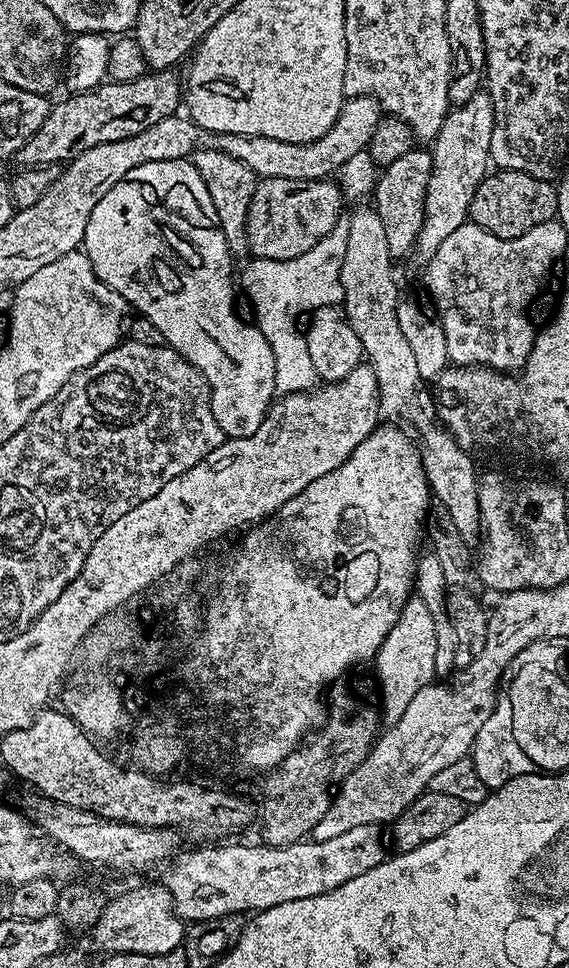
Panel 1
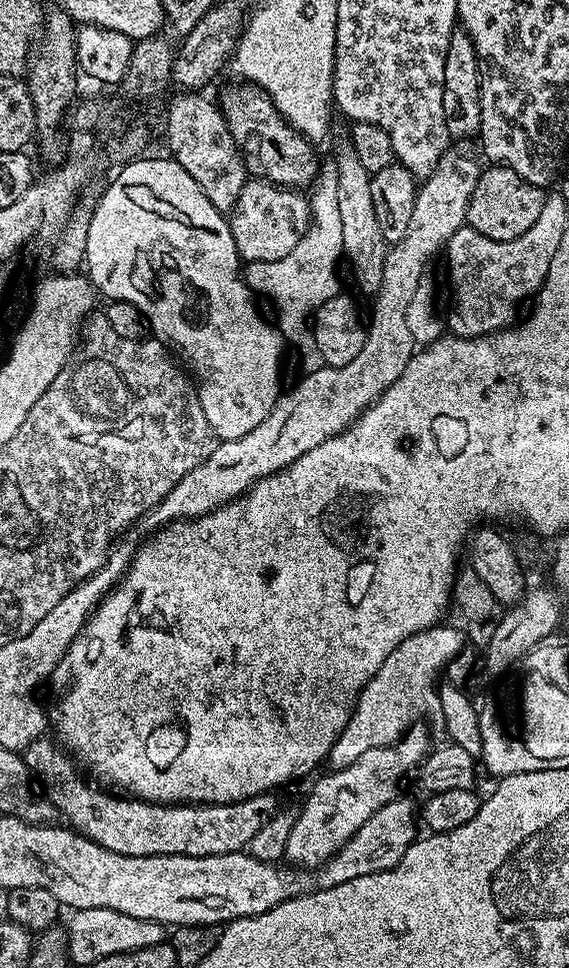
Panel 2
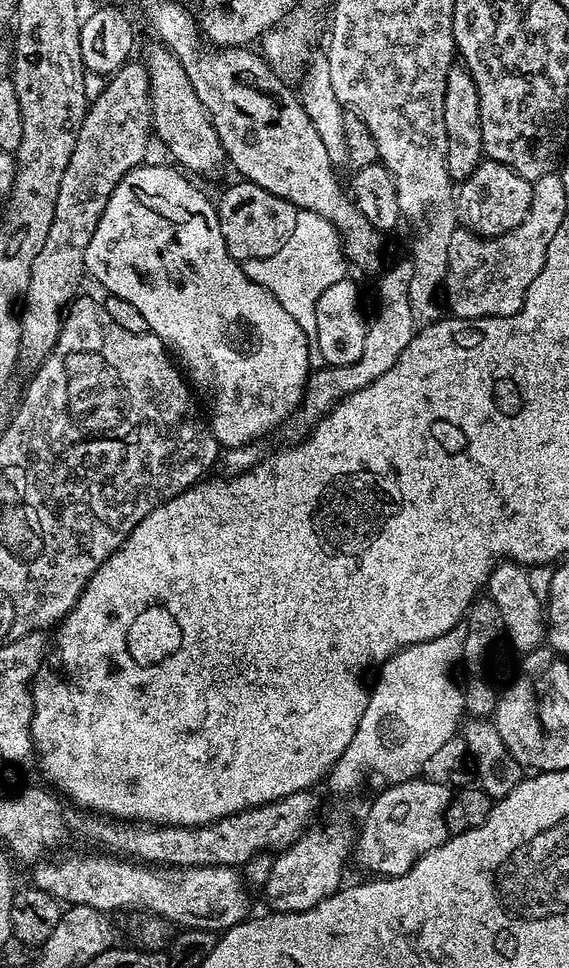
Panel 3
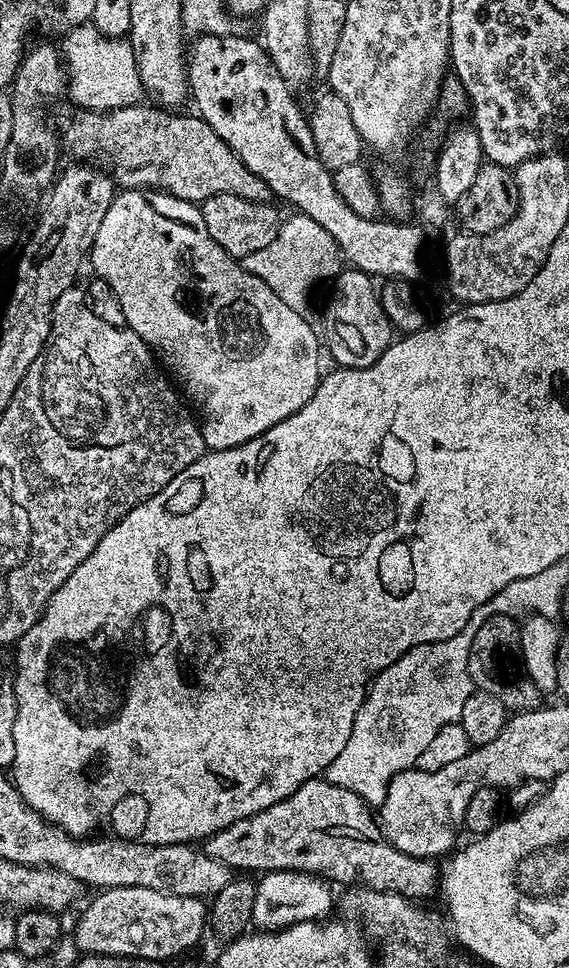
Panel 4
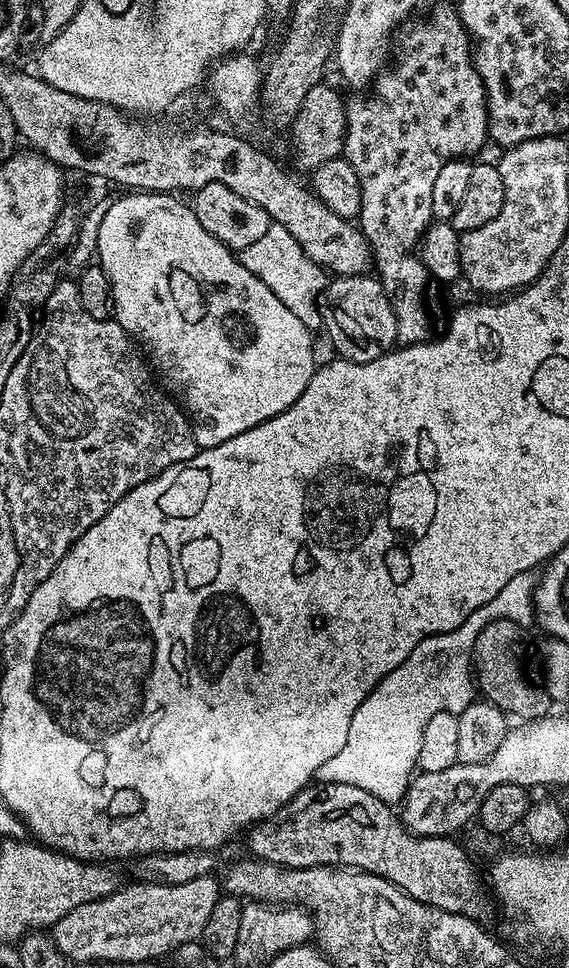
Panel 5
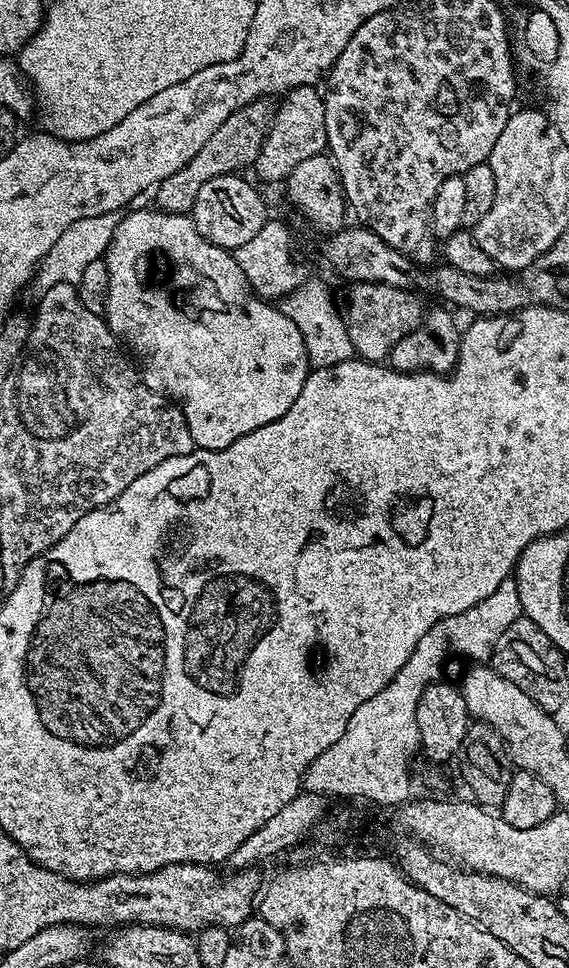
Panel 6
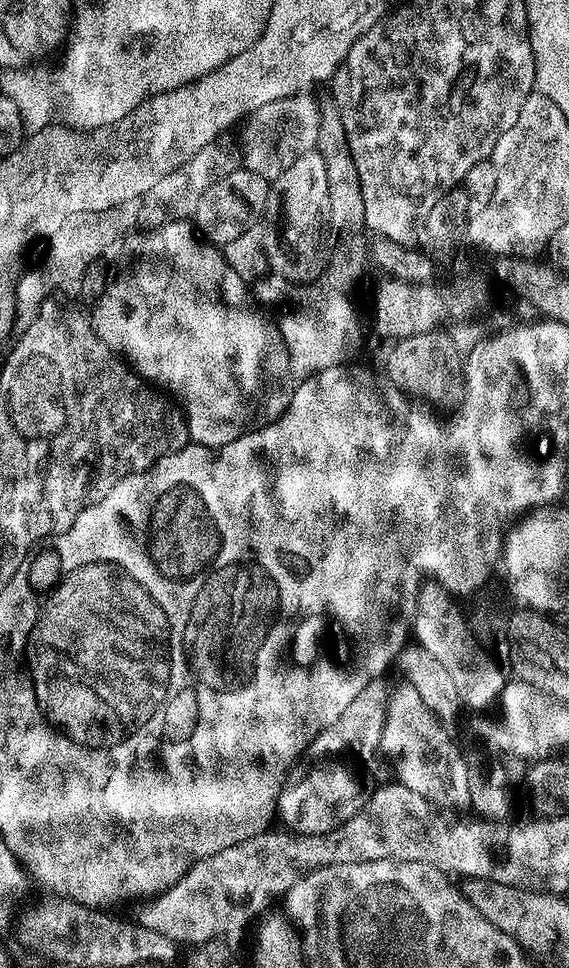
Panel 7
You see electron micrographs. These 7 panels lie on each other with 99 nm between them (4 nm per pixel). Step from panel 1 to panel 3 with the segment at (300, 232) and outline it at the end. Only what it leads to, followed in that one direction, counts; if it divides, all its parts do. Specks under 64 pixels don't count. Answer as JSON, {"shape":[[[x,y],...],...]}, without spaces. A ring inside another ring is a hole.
{"shape":[[[239,182],[232,184],[220,200],[215,201],[218,222],[222,226],[222,238],[226,238],[226,250],[238,262],[250,258],[270,258],[270,254],[278,254],[282,246],[294,234],[297,207],[286,198],[272,194],[257,184]]]}

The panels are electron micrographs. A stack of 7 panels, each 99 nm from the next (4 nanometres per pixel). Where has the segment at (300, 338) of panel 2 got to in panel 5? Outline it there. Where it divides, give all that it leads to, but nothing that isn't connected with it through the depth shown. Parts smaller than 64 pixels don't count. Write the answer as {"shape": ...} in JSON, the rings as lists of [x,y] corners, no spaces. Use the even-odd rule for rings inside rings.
{"shape":[[[269,223],[266,234],[242,249],[238,259],[242,266],[246,266],[246,270],[250,270],[250,274],[254,274],[254,278],[266,282],[266,286],[270,286],[270,290],[274,290],[274,295],[282,301],[282,306],[294,310],[294,314],[302,318],[309,330],[321,327],[320,296],[328,285],[329,277],[323,268],[308,257],[306,250],[294,242],[294,234],[290,234],[286,226]]]}

